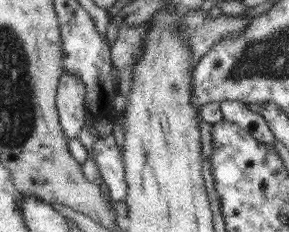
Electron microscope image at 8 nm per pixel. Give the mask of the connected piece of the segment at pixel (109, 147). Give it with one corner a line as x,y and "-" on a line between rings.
113,134
97,137
93,146
93,157
97,162
105,187
109,187
107,198
113,201
124,201
127,195
127,182
122,153
116,145

